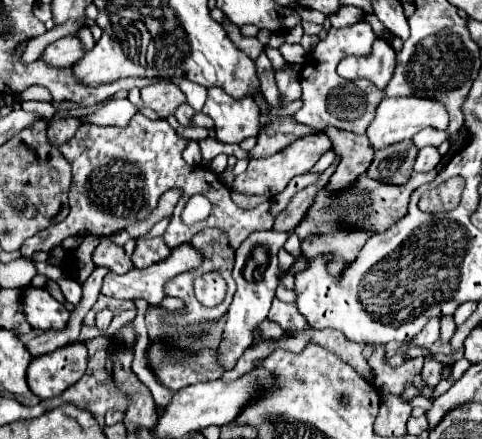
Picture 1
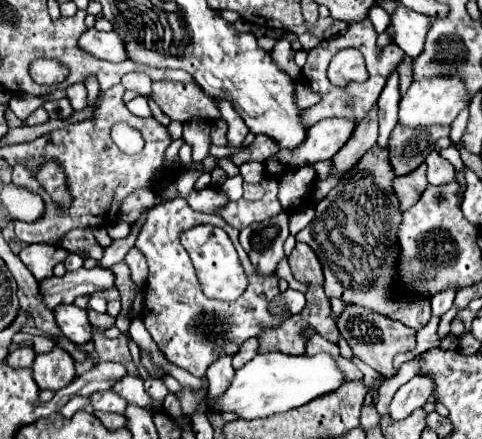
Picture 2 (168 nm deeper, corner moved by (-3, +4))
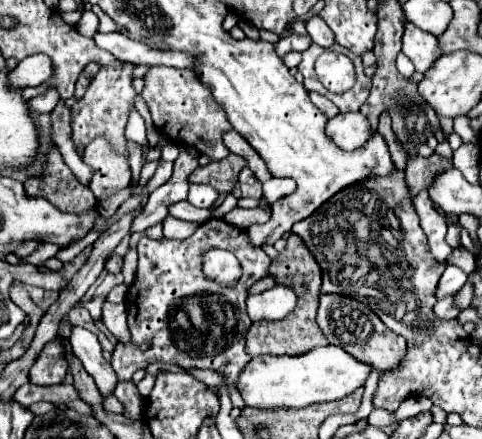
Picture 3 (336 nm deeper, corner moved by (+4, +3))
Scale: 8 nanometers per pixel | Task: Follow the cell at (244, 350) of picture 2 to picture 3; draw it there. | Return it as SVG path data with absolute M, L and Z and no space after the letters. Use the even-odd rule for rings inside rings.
M193 368L193 370L185 370L185 372L191 374L193 378L197 378L199 382L207 384L207 386L221 386L221 382L223 382L223 376L213 372L213 370L197 370L197 368Z

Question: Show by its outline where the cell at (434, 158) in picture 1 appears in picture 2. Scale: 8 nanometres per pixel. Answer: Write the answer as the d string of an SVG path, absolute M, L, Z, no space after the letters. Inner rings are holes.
M432 151L432 153L426 157L426 165L428 165L428 181L430 181L432 185L450 183L450 181L454 181L454 177L456 177L454 167L452 167L438 151Z

